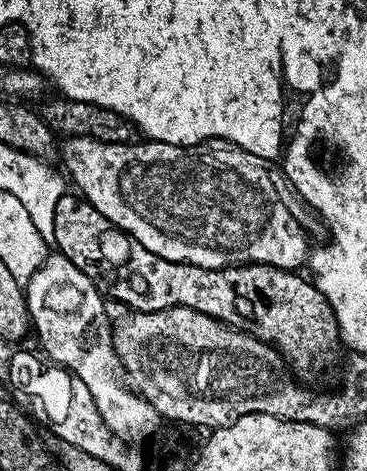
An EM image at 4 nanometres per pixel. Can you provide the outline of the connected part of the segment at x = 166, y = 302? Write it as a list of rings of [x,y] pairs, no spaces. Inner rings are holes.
[[[67,193],[59,197],[59,205],[55,205],[55,237],[52,242],[56,250],[71,261],[78,269],[91,269],[91,259],[105,255],[109,259],[109,285],[97,285],[97,290],[110,300],[118,299],[126,303],[133,311],[162,311],[168,307],[186,307],[199,313],[207,313],[221,323],[227,323],[238,329],[251,329],[251,334],[262,343],[272,345],[279,352],[280,358],[287,364],[294,376],[309,375],[313,371],[313,379],[317,383],[325,383],[329,379],[328,371],[338,370],[342,362],[343,343],[341,330],[337,328],[337,318],[323,293],[319,293],[317,284],[305,279],[301,273],[284,271],[262,263],[242,263],[236,267],[220,267],[219,269],[203,269],[190,263],[172,263],[147,249],[135,246],[125,232],[120,231],[99,209],[91,206],[85,198],[77,193]],[[109,227],[109,249],[101,249],[103,233]]]

